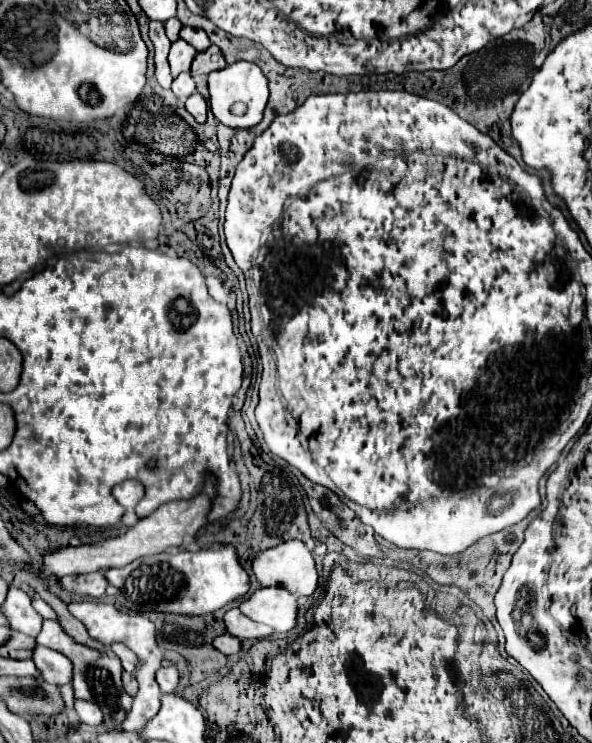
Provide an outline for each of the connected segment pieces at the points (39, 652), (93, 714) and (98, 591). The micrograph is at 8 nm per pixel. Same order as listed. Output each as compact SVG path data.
M35 645L31 659L47 683L65 685L71 681L71 661L65 655L57 653L49 647Z
M75 701L75 711L77 711L79 719L87 725L101 725L103 723L103 711L99 709L99 705L95 705L91 701Z
M101 571L77 575L77 577L71 577L71 581L59 581L59 583L65 587L65 591L87 595L87 597L101 597L107 589L107 579Z

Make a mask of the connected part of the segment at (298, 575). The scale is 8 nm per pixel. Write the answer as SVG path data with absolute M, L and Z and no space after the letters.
M285 541L259 553L253 561L253 573L261 587L281 585L299 595L311 595L319 583L313 553L303 541Z

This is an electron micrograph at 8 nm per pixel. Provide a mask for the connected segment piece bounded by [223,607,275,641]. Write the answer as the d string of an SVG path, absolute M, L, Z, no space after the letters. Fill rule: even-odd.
M237 607L229 609L223 617L225 625L227 625L227 631L237 637L237 639L265 639L265 637L271 637L275 631L269 629L267 625L261 625L261 623L255 623L253 619L245 617Z

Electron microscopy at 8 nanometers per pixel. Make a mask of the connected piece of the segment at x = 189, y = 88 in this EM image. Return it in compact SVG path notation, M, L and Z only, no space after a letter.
M181 73L179 77L173 79L173 83L171 83L171 91L173 91L181 101L187 99L187 97L195 91L195 81L193 81L193 77L191 77L189 73Z

